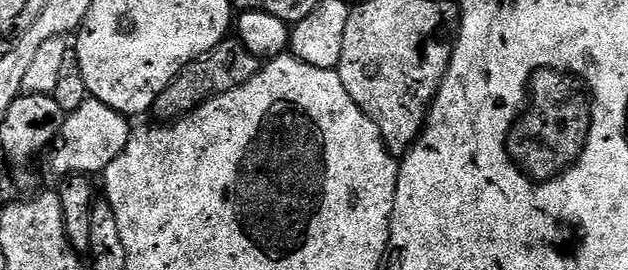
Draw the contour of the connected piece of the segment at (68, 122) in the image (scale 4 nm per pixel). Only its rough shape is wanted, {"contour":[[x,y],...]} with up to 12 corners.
{"contour":[[88,98],[66,113],[47,168],[56,178],[101,174],[133,124]]}

